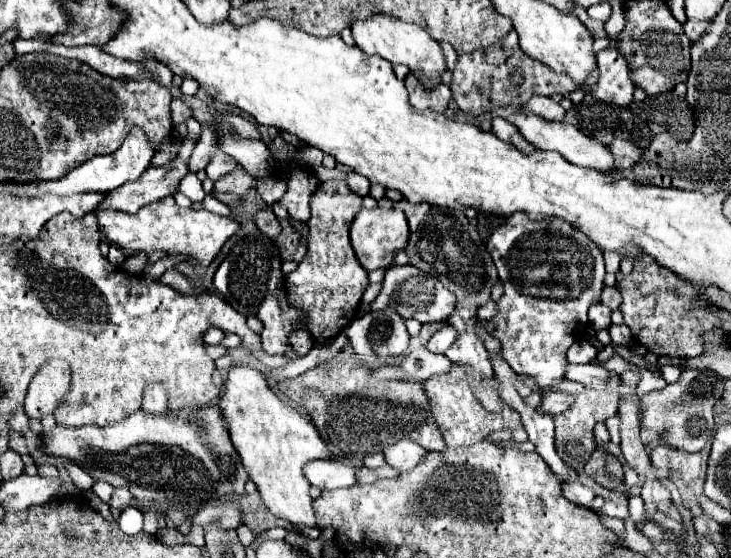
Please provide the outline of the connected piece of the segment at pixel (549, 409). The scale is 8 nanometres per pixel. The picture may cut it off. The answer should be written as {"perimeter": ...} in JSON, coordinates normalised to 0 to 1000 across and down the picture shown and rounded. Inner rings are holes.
{"perimeter":[[[754,701],[754,704],[746,704],[743,719],[740,719],[740,733],[743,740],[751,740],[751,744],[765,744],[767,737],[773,737],[778,729],[778,722],[784,722],[784,711],[778,704],[765,704],[765,701]]]}

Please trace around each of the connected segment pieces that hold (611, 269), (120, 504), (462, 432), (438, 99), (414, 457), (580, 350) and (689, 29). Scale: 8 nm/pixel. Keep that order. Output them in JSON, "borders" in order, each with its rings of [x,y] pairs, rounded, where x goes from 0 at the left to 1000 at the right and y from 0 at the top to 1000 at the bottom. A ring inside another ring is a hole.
{"borders":[[[[839,450],[826,452],[828,480],[830,489],[844,489],[847,486],[847,471],[850,471],[850,457],[839,453]]],[[[160,873],[160,876],[155,880],[155,887],[152,887],[149,905],[152,905],[155,912],[163,912],[163,916],[168,916],[171,909],[176,909],[176,905],[179,905],[179,884],[176,884],[176,876],[174,876],[174,873]]],[[[611,668],[611,672],[595,672],[590,676],[587,683],[579,686],[581,694],[581,704],[587,711],[587,701],[590,704],[590,737],[592,737],[592,747],[606,776],[606,787],[611,794],[611,801],[628,801],[628,797],[647,797],[653,790],[661,790],[666,787],[674,772],[685,772],[685,769],[696,769],[702,772],[713,751],[707,744],[707,737],[696,733],[688,726],[688,740],[685,744],[674,744],[669,737],[661,733],[661,726],[650,715],[647,701],[644,701],[644,676],[636,672],[636,668]]],[[[560,131],[554,138],[554,152],[557,152],[557,163],[560,163],[560,177],[562,177],[562,188],[573,199],[579,195],[592,195],[598,203],[606,203],[611,195],[611,185],[617,177],[617,159],[606,149],[601,149],[598,156],[592,159],[581,159],[573,142]]],[[[549,787],[549,790],[527,801],[524,815],[527,815],[527,826],[538,841],[551,848],[551,844],[565,841],[579,823],[581,805],[576,797],[570,797],[570,794],[565,794],[562,787]]],[[[789,611],[778,629],[776,629],[776,647],[778,651],[806,651],[817,636],[814,622],[806,611]]],[[[940,38],[934,45],[934,52],[937,52],[937,63],[943,66],[943,73],[951,77],[967,56],[970,45],[973,45],[973,38]]]]}

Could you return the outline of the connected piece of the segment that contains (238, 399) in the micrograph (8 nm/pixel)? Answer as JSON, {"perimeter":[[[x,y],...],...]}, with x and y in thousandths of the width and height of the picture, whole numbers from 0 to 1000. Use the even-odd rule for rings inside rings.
{"perimeter":[[[316,658],[300,729],[311,751],[316,790],[365,912],[404,944],[436,944],[423,887],[425,869],[415,837],[428,823],[456,823],[456,815],[447,808],[428,758],[404,729],[387,722],[365,694],[363,676],[343,658]]]}

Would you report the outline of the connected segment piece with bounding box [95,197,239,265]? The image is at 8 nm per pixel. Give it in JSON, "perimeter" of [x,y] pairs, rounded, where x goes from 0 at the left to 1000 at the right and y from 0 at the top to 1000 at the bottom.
{"perimeter":[[[237,353],[220,357],[215,364],[207,364],[204,371],[196,371],[185,385],[166,382],[166,378],[130,378],[135,396],[135,414],[149,428],[149,435],[160,439],[163,446],[171,446],[171,453],[207,453],[212,446],[226,453],[256,453],[259,461],[269,464],[275,475],[286,475],[305,435],[324,414],[327,400],[316,389],[294,385],[280,375],[250,375],[239,364]]]}

